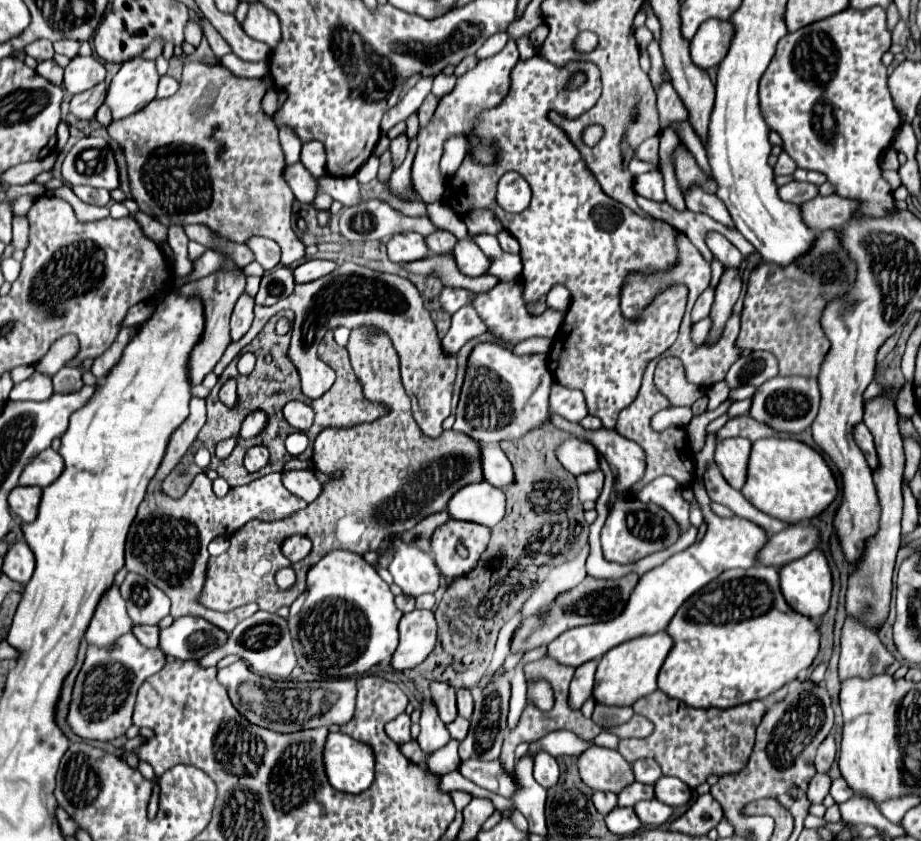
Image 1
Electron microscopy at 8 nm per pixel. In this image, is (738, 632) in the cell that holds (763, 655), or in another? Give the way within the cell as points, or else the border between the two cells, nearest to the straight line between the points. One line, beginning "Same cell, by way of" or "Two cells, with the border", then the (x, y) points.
Same cell, by way of (765, 649)

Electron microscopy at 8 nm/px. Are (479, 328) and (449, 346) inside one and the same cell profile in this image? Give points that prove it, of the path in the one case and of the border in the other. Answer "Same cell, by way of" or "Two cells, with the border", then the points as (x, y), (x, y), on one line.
Same cell, by way of (458, 342)

